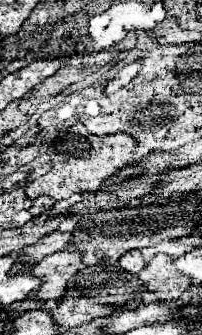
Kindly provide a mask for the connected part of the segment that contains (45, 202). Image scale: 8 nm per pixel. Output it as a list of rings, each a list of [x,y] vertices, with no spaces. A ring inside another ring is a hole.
[[[39,197],[39,199],[35,199],[35,201],[33,201],[33,205],[31,205],[29,213],[31,213],[33,217],[37,217],[37,215],[41,215],[43,211],[47,211],[53,203],[55,203],[55,201],[53,201],[51,197]]]

